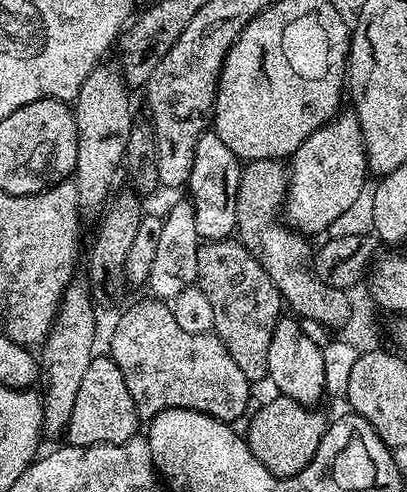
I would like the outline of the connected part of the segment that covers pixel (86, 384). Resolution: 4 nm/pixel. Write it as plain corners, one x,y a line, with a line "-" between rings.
109,354
95,355
80,382
76,403
72,406
72,416
64,433
65,443
71,448
87,448
97,444
123,444
133,436
139,435
138,427
140,427
138,411
132,402
132,394
128,394
124,374
120,374
120,366
116,366
116,362

